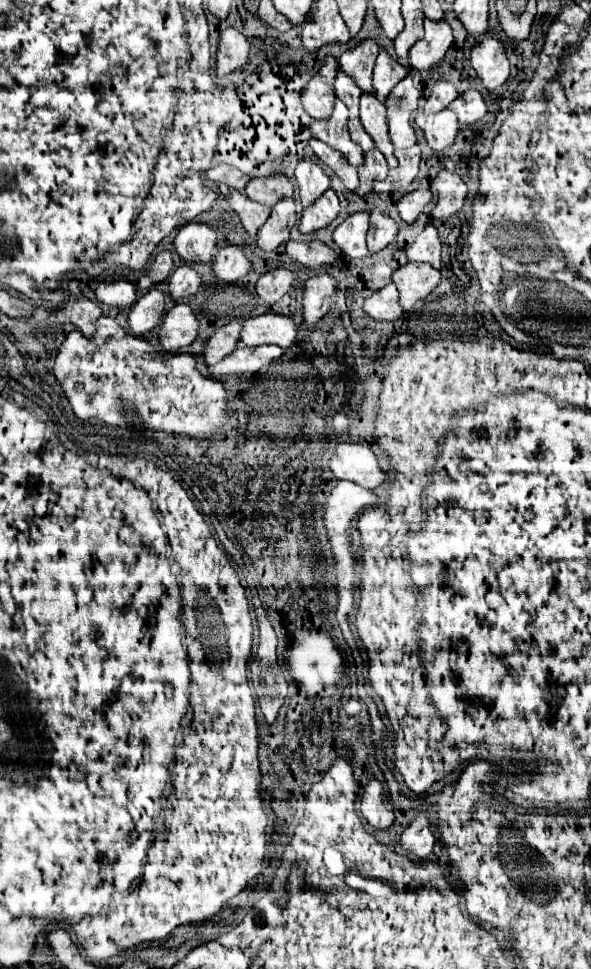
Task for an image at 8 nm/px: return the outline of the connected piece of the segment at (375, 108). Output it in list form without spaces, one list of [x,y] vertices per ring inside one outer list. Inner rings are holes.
[[[362,93],[360,97],[360,121],[364,129],[372,135],[376,147],[384,153],[388,167],[394,169],[398,165],[394,157],[394,147],[388,137],[388,125],[386,125],[386,107],[376,99],[376,93]]]

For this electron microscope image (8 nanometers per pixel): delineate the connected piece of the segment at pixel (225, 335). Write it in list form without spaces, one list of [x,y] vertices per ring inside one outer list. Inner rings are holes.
[[[228,321],[226,325],[220,325],[216,329],[216,333],[208,339],[208,347],[204,351],[204,359],[208,365],[216,365],[240,345],[240,327],[240,321]]]

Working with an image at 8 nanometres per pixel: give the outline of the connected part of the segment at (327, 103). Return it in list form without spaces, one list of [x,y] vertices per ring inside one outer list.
[[[326,55],[318,73],[308,81],[308,85],[302,89],[302,105],[306,113],[314,119],[326,119],[332,113],[334,105],[334,75],[336,75],[338,63],[332,55]]]

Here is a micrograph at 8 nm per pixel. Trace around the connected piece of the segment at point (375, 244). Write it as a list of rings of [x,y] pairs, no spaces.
[[[372,209],[370,213],[370,229],[368,229],[368,251],[378,253],[382,251],[388,243],[396,239],[398,227],[396,221],[388,215],[384,215],[380,209]]]

